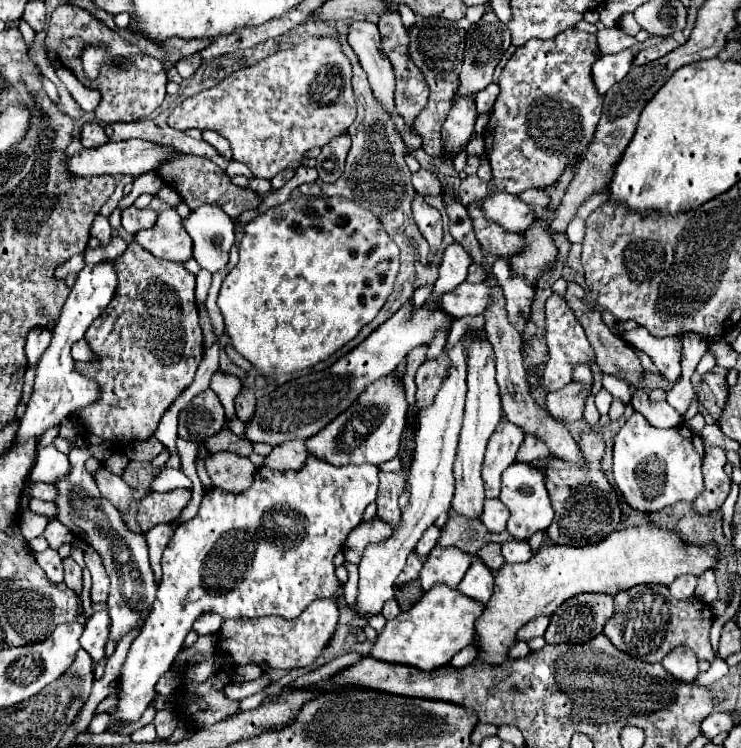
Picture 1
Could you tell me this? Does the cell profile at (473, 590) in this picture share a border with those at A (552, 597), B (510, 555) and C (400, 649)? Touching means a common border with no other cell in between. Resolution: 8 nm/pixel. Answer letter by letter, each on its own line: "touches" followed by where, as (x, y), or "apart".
A: touches (492, 589)
B: apart
C: touches (469, 597)

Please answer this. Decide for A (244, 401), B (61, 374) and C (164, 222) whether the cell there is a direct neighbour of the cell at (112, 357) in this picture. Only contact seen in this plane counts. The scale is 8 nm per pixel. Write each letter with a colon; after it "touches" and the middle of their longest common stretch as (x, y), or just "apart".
A: apart
B: touches (96, 382)
C: touches (156, 255)

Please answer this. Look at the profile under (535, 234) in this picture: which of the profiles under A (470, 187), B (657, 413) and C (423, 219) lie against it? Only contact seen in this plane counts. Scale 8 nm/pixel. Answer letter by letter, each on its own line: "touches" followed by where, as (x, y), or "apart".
A: apart
B: apart
C: apart

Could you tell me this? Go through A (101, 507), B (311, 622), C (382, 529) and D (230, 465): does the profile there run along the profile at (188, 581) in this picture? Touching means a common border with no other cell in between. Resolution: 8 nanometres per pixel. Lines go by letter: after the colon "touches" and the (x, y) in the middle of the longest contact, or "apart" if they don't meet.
A: touches (151, 606)
B: touches (278, 615)
C: touches (349, 533)
D: touches (240, 491)

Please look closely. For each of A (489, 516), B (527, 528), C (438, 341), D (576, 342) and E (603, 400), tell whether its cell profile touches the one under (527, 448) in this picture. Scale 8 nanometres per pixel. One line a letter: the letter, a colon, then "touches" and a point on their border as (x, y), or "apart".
A: apart
B: touches (523, 462)
C: apart
D: apart
E: apart

